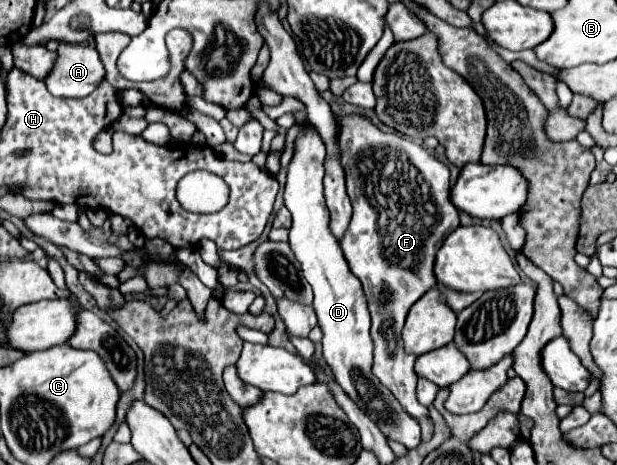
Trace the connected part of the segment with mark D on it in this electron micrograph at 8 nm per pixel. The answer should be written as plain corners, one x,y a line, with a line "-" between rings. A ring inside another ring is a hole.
294,111
292,115
296,119
294,125
300,127
300,133
298,133
298,137
294,141
294,155
292,155
292,161
288,165
288,179
286,179
284,201
286,201
288,211
292,213
292,219
294,219
294,223
290,227
290,247
292,247
294,255
296,255
296,259
302,265
304,279
314,289
314,309
316,309
316,315
318,315
318,325
322,327
322,333
324,333
324,339
322,339
324,361
332,369
336,383
360,407
360,411
364,411
380,427
380,431
384,433
386,439
398,441
406,449
416,449
420,445
420,441
422,441
420,439
420,425
418,425
418,421
414,417
410,417
402,409
402,405
396,401
396,397
372,373
370,313
368,313
368,307
366,307
366,299
364,299
360,281
348,269
348,263
344,259
344,253
340,249
340,243
330,233
330,227
328,227
328,209
326,209
326,203
324,203
324,159
326,159
326,145
322,143
322,137
316,133
316,129
312,129
312,125
308,123
306,111

